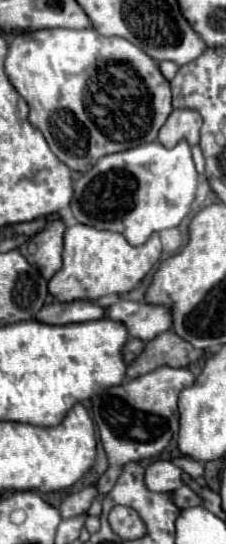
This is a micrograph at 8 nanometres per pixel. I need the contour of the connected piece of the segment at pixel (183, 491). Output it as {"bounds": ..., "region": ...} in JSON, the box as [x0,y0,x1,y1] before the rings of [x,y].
{"bounds":[174,485,202,509],"region":[[[184,485],[184,487],[174,491],[174,501],[176,501],[176,505],[180,505],[180,509],[202,505],[202,499],[198,497],[198,493],[192,491],[188,485]]]}

